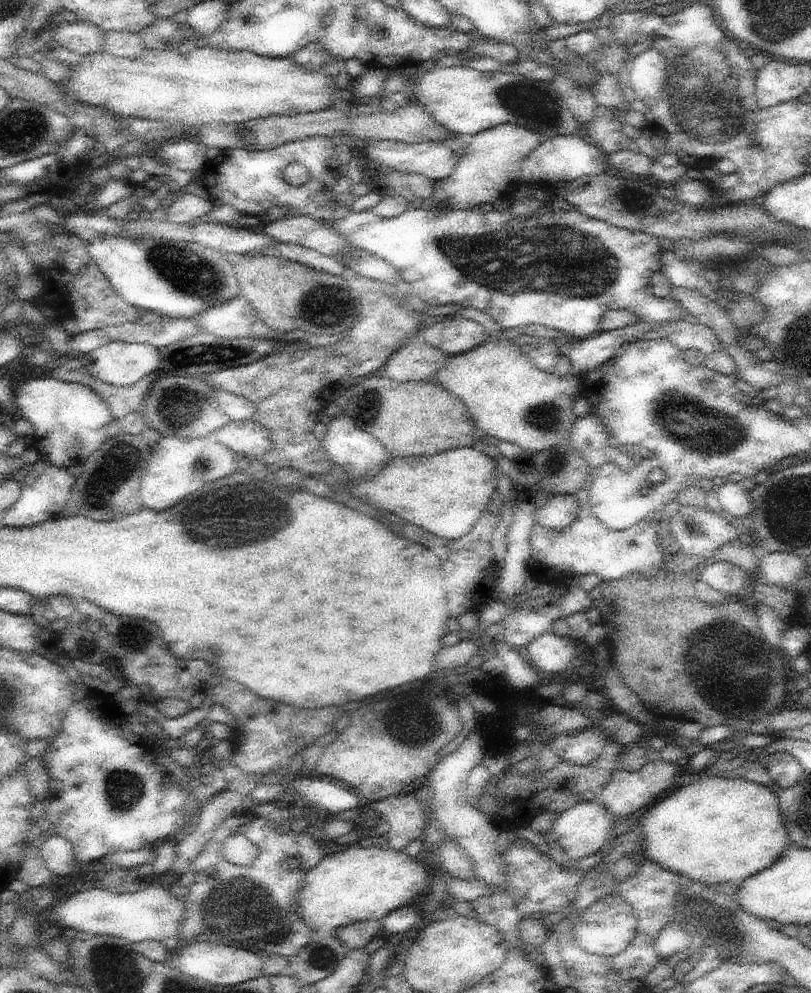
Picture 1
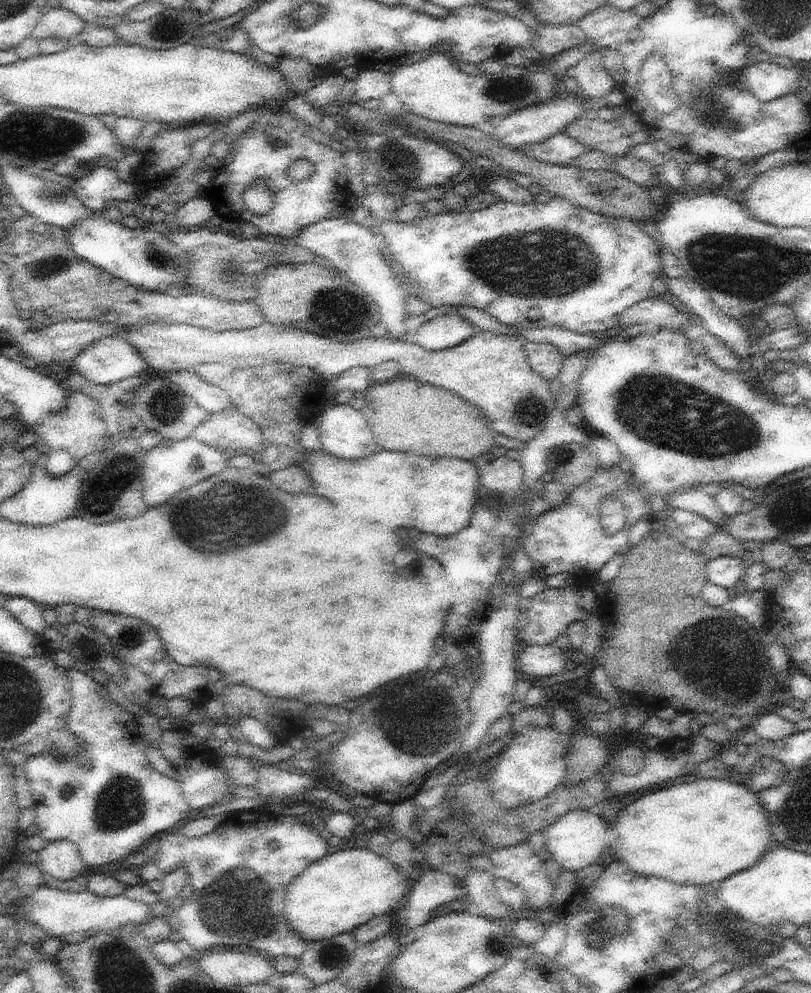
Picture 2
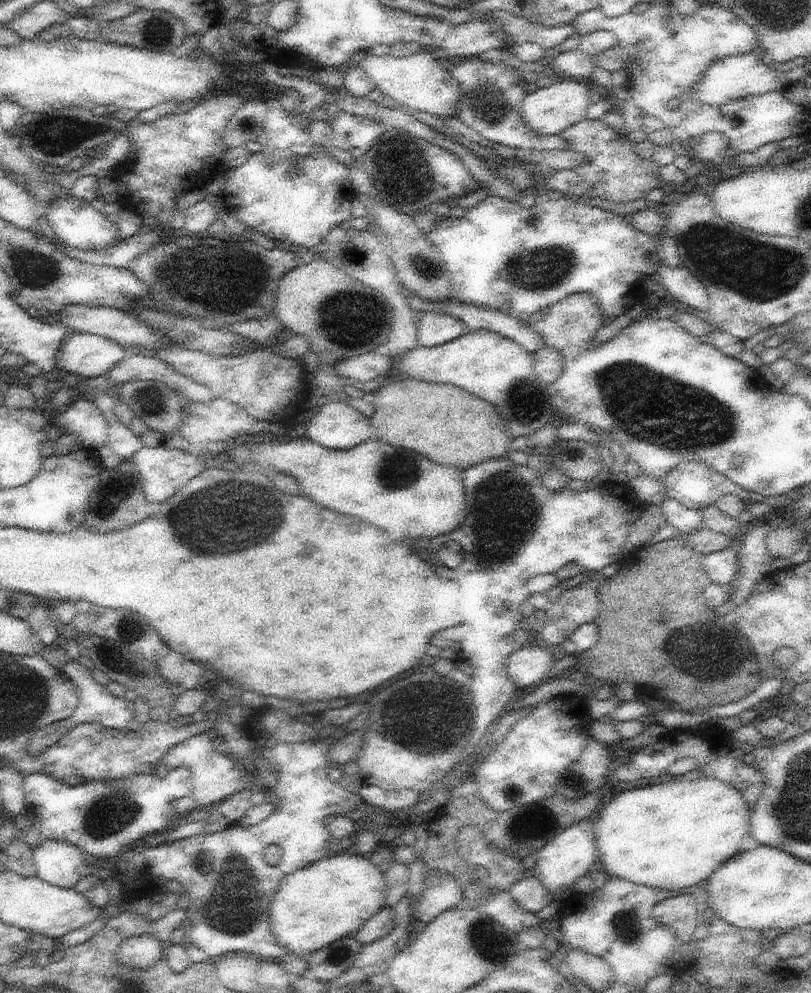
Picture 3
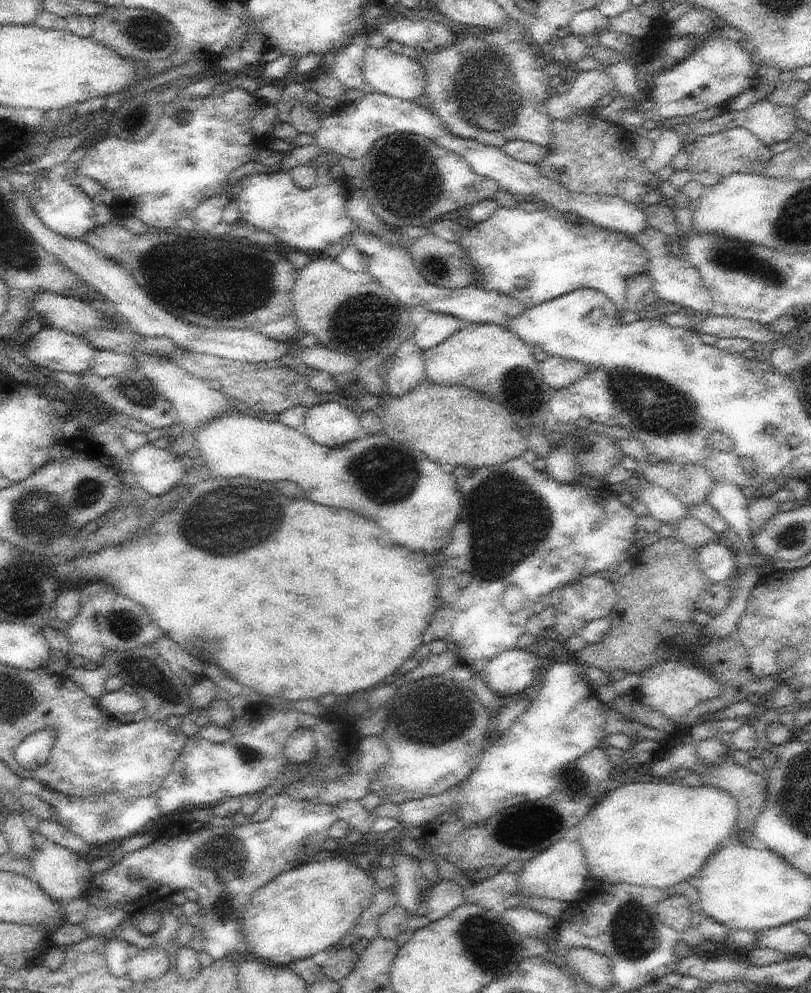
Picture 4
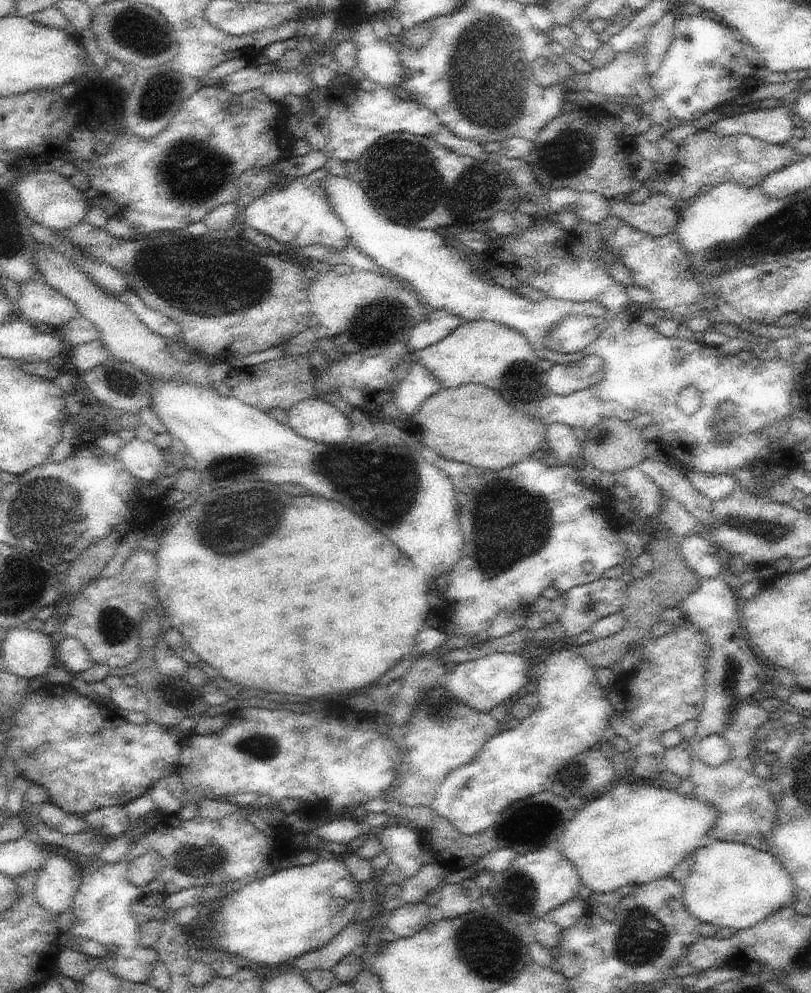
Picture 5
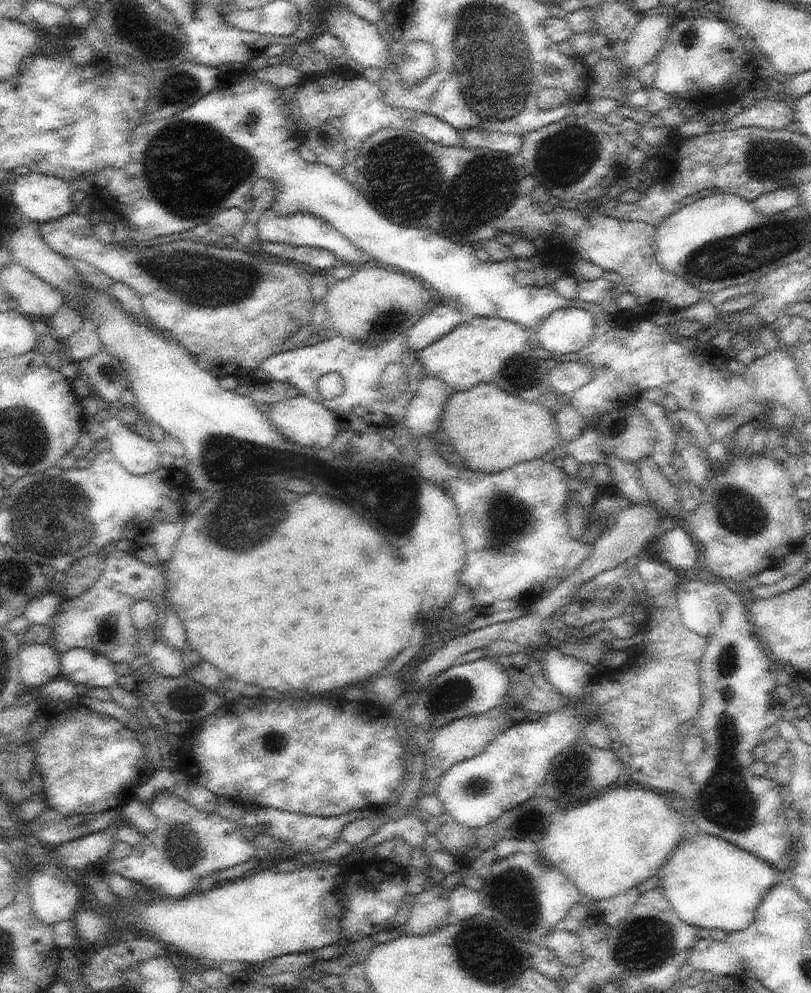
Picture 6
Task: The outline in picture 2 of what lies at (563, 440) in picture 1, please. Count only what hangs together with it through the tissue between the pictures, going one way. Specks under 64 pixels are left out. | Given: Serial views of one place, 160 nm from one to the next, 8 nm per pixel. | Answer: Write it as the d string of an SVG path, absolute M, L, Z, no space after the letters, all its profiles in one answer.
M268 322L250 330L228 332L186 324L140 324L128 327L123 338L138 348L149 369L166 374L193 371L199 363L246 369L280 362L306 366L323 381L333 380L354 367L372 368L378 363L394 361L407 377L454 391L481 408L496 434L517 438L524 443L541 433L556 406L557 394L550 391L549 380L532 370L522 340L492 331L476 330L474 336L462 344L441 351L428 350L412 338L396 340L377 334L347 343Z

